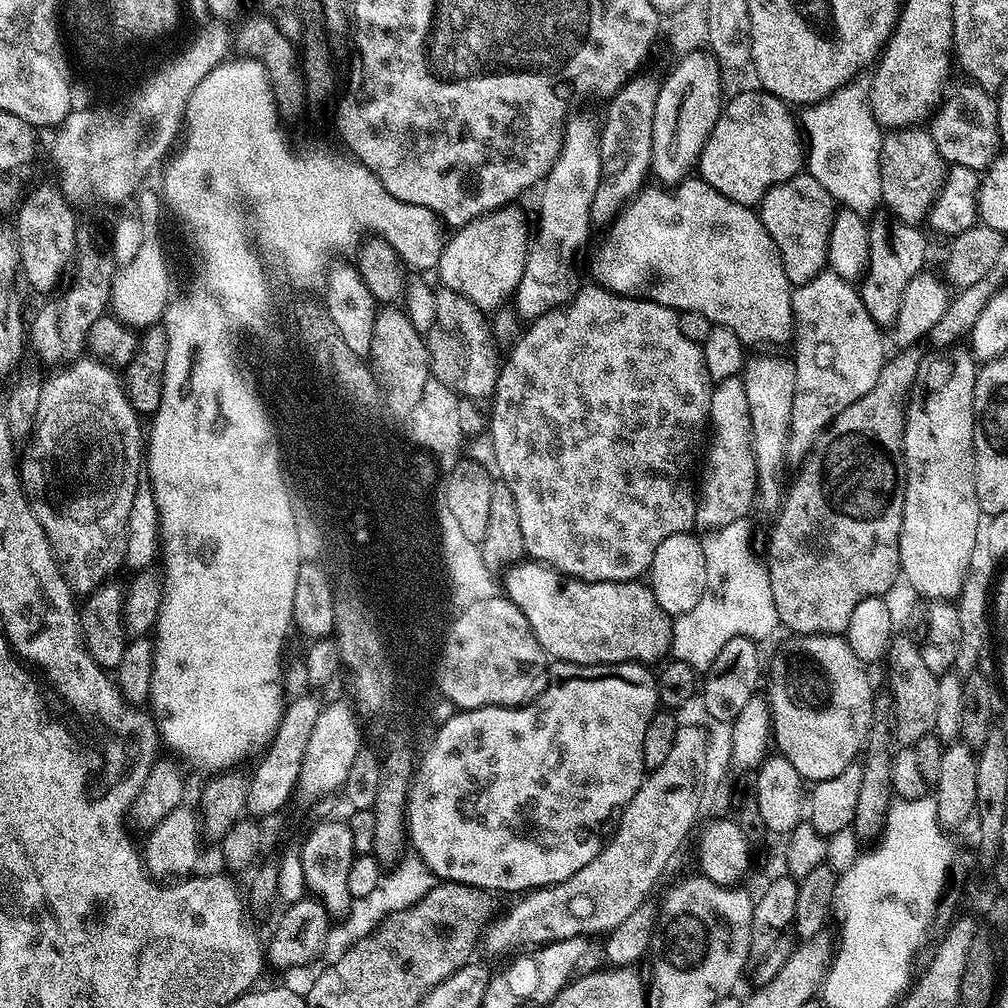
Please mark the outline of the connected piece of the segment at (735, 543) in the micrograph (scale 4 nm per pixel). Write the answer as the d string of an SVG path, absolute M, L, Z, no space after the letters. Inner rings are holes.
M747 519L730 522L730 526L715 529L712 536L703 537L706 558L706 590L698 604L689 613L675 617L672 625L671 655L677 660L686 662L697 674L707 673L712 667L714 658L718 658L718 650L730 642L730 638L751 636L761 638L768 636L778 628L780 619L778 610L774 610L774 594L770 594L770 578L765 561L752 553L752 528Z

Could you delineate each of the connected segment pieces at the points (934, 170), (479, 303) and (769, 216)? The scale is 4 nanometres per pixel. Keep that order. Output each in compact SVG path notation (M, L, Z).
M924 126L889 131L881 142L880 162L883 207L902 222L923 225L946 175L946 161L934 146L931 131Z
M505 206L495 212L487 212L472 220L463 228L455 229L447 237L444 253L438 265L438 273L445 289L453 289L461 297L469 299L485 314L511 301L516 295L518 282L528 262L530 247L530 220L524 217L520 206Z
M809 174L795 176L774 186L760 199L759 218L773 240L781 266L792 286L810 282L810 278L825 271L830 230L837 211L838 204L831 194Z

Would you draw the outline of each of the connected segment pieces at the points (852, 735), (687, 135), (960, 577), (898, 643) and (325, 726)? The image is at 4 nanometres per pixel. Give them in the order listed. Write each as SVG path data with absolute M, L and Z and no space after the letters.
M843 635L796 636L788 639L792 640L786 641L784 649L772 660L772 685L766 691L768 710L772 713L774 744L780 747L777 748L779 755L787 758L790 766L794 766L794 770L798 770L806 782L834 778L851 764L857 763L865 747L864 739L868 736L868 726L872 722L869 669L858 658L854 658L854 650L850 650Z
M694 51L681 55L676 61L676 69L668 77L663 77L658 102L654 106L650 172L664 186L677 185L697 167L702 146L706 146L706 138L710 138L710 130L714 130L714 122L718 122L722 107L722 73L712 53Z
M948 346L943 350L932 351L936 352L930 353L929 356L919 357L916 366L916 381L912 384L912 395L908 398L908 406L904 414L904 513L900 531L900 570L903 579L908 579L909 586L917 592L917 597L928 602L952 602L966 587L966 581L969 579L967 578L968 567L972 564L972 555L976 552L976 540L978 544L978 537L982 532L982 513L978 506L978 494L974 490L974 450L972 449L972 435L976 425L974 382L978 364L971 351L964 349L963 352L960 346Z
M903 634L897 635L888 648L888 692L892 695L892 724L896 727L896 744L911 746L918 738L933 735L934 713L938 707L938 677L930 674L922 662L920 644Z
M336 700L333 704L325 703L321 707L318 719L314 722L314 730L310 730L310 740L306 742L305 754L300 763L298 792L308 802L315 802L322 796L343 789L350 766L353 765L355 756L362 751L360 730L356 726L357 715L349 703L341 700Z

